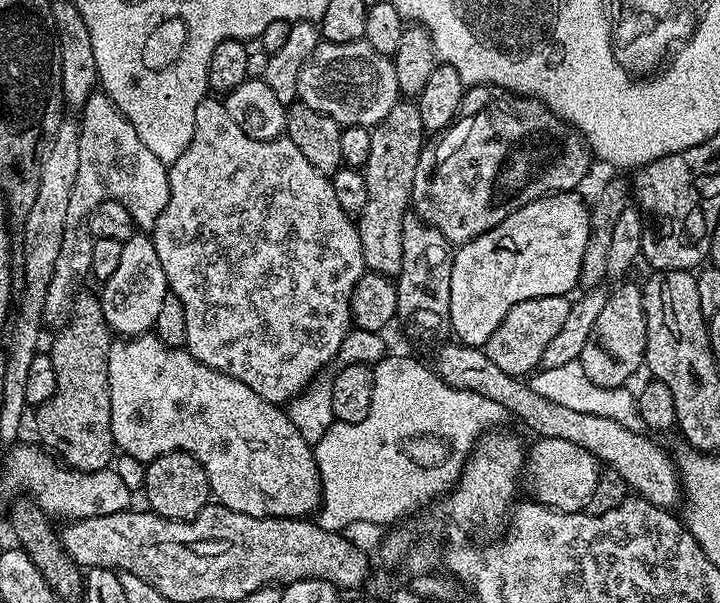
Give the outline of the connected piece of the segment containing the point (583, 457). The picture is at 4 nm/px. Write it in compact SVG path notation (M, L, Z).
M539 437L536 445L526 452L526 484L532 487L535 503L545 504L560 512L583 512L591 505L594 486L598 482L602 468L595 456L591 456L582 446L566 442L566 438Z

